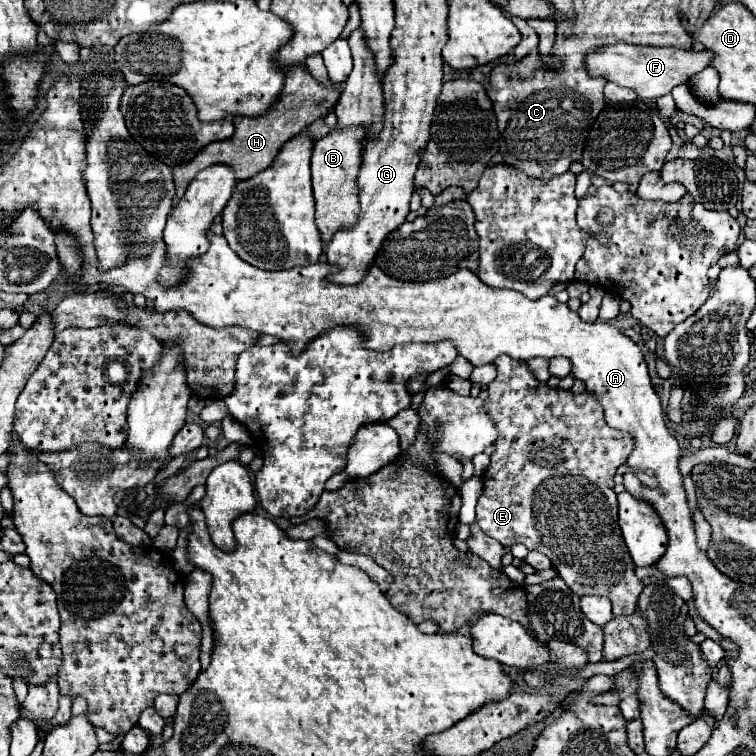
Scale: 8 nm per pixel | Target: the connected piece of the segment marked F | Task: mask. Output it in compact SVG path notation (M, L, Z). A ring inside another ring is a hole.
M609 45L605 49L599 49L595 53L587 55L587 69L595 77L607 77L609 81L629 87L639 93L641 99L657 99L667 93L675 85L687 83L693 75L701 73L705 67L709 67L713 61L711 51L685 51L685 49L675 49L675 47L635 47L635 45Z

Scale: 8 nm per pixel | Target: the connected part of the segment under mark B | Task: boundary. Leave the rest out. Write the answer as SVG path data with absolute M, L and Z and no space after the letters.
M339 129L331 131L327 137L315 141L311 171L313 171L313 195L315 195L315 223L321 233L323 245L359 217L359 189L355 189L355 173L361 165L361 147L363 147L363 129Z

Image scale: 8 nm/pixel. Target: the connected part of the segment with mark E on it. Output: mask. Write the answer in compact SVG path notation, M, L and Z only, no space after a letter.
M497 357L495 365L497 365L497 377L487 387L489 397L485 401L485 407L499 429L499 437L495 441L495 453L491 455L491 463L483 475L483 493L479 495L479 501L477 501L477 525L489 537L497 539L503 547L523 543L527 549L537 549L539 553L547 555L553 569L559 573L559 577L563 577L563 581L567 583L567 587L573 593L577 593L579 597L581 595L605 595L605 597L609 597L613 603L613 617L635 613L637 597L643 591L643 581L635 575L635 563L631 561L631 555L627 553L621 529L617 525L617 495L613 491L615 471L619 465L623 465L627 461L627 457L631 455L631 449L633 449L631 435L623 433L623 431L615 431L605 423L603 407L601 407L597 397L591 397L591 393L573 395L571 391L563 391L559 387L549 387L547 383L537 381L537 377L531 373L531 369L527 369L527 361L515 361L513 357Z

